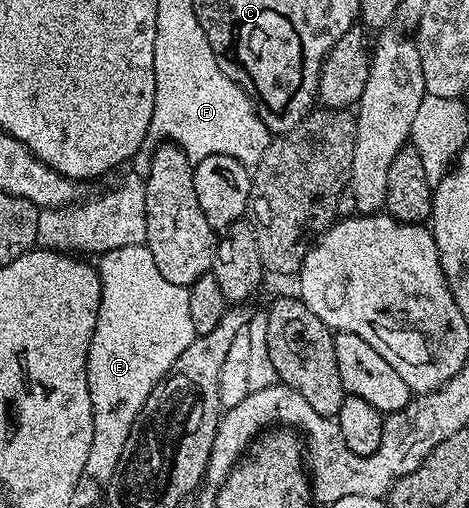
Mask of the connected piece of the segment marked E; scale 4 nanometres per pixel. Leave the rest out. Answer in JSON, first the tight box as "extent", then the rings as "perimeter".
{"extent":[86,243,196,482],"perimeter":[[[146,243],[123,246],[121,249],[102,253],[97,260],[97,271],[101,282],[101,302],[87,355],[87,385],[93,410],[93,442],[89,446],[86,475],[109,482],[117,470],[133,422],[137,414],[141,414],[141,406],[145,406],[149,394],[166,378],[177,358],[181,358],[181,350],[189,346],[196,334],[193,322],[189,319],[187,288],[165,282]]]}

